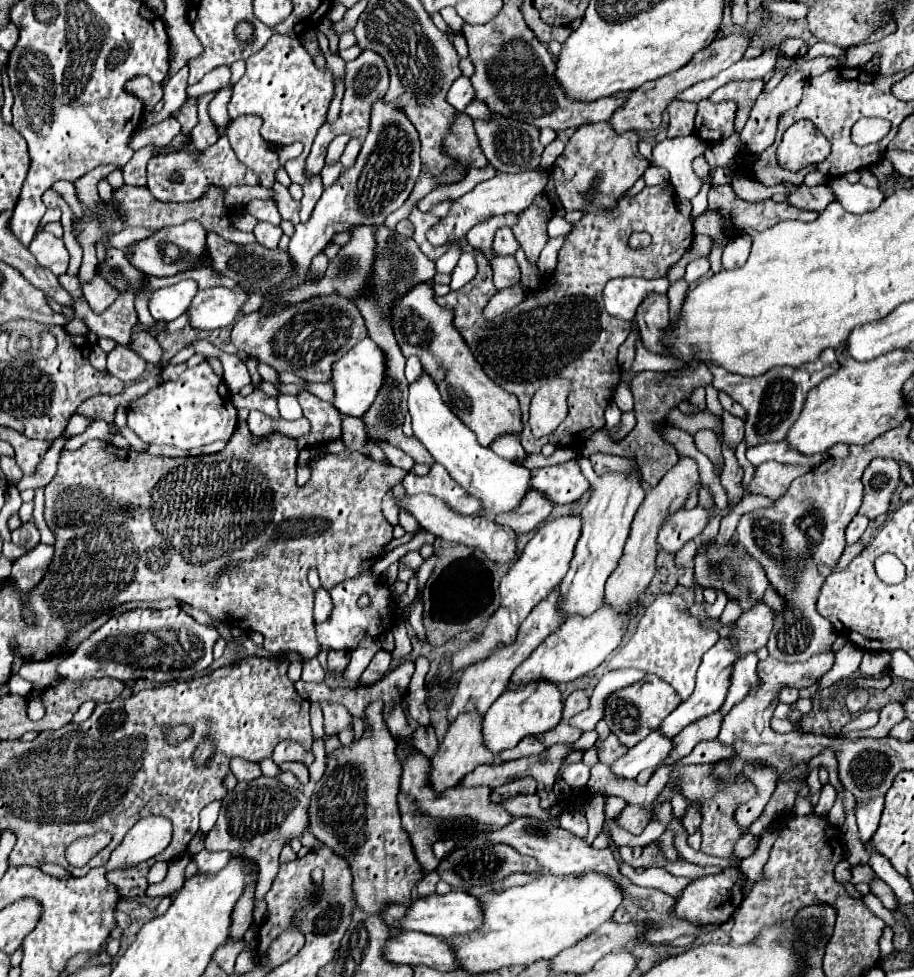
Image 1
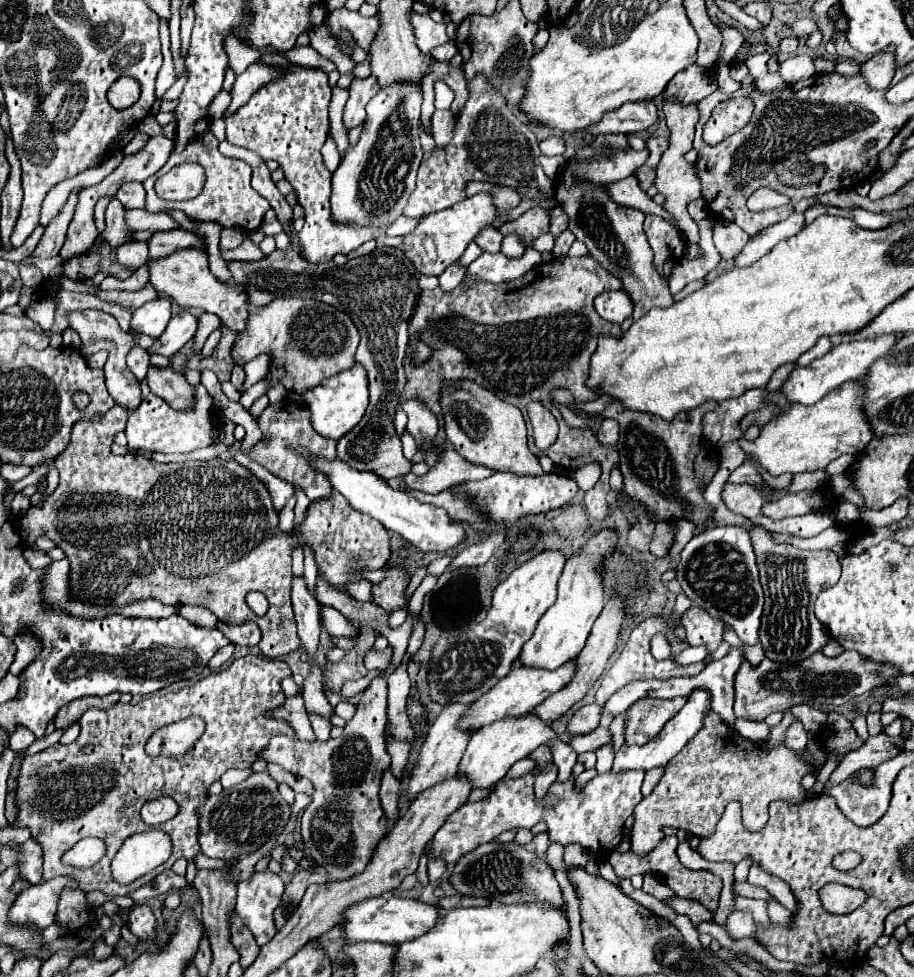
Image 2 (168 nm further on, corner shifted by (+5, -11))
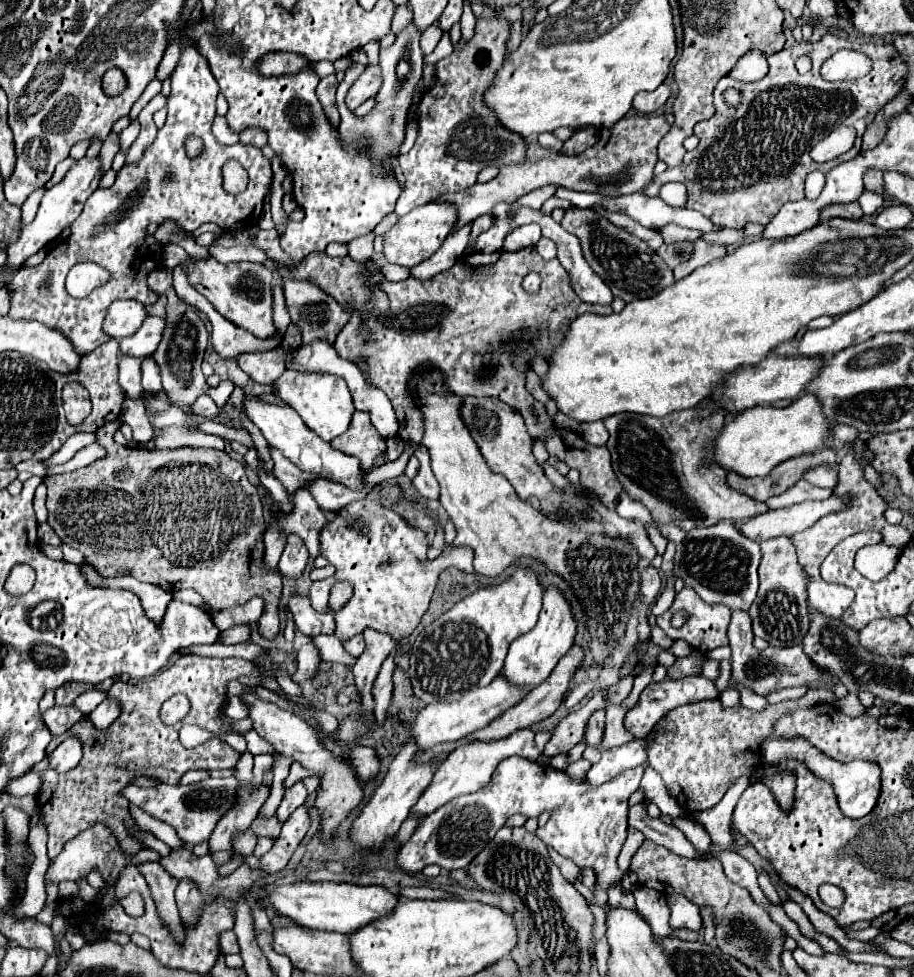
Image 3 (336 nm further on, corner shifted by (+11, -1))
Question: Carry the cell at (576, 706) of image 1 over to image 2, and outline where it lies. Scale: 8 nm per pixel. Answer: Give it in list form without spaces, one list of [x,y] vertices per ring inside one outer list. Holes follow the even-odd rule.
[[[597,703],[593,705],[585,705],[581,709],[577,709],[567,725],[567,731],[571,735],[579,735],[579,733],[589,733],[593,729],[597,729],[601,719],[601,707]]]

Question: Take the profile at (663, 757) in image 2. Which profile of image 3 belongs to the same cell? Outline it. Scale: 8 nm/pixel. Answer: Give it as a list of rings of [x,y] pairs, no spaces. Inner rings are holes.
[[[649,737],[627,743],[625,747],[615,747],[615,749],[603,751],[601,761],[595,763],[587,773],[589,785],[599,787],[599,785],[611,781],[613,777],[617,777],[619,773],[633,769],[637,765],[643,765],[645,763],[645,743],[649,743]]]

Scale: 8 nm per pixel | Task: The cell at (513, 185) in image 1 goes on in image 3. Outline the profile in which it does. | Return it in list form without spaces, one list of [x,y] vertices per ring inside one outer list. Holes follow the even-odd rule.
[[[427,203],[421,207],[415,207],[409,211],[409,215],[403,215],[397,219],[397,223],[383,235],[383,255],[389,263],[413,267],[421,261],[429,259],[445,241],[445,237],[451,233],[453,223],[457,221],[457,211],[449,207],[449,203]]]

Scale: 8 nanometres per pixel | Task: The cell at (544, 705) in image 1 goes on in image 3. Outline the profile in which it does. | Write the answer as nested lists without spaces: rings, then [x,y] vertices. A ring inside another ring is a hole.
[[[521,729],[515,731],[513,735],[497,741],[497,743],[467,743],[461,745],[457,751],[453,751],[453,755],[449,755],[449,759],[445,759],[445,763],[441,763],[437,767],[437,773],[433,775],[429,787],[423,791],[423,795],[419,797],[419,801],[411,807],[411,815],[419,815],[425,817],[429,813],[433,813],[435,809],[439,809],[441,805],[445,805],[447,801],[465,795],[465,793],[475,793],[481,787],[485,787],[497,767],[497,763],[509,755],[521,755],[525,759],[535,761],[541,751],[535,747],[533,741],[533,731],[531,729]]]

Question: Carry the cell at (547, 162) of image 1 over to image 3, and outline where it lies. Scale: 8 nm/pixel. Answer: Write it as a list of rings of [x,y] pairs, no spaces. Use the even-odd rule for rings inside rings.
[[[541,133],[541,135],[539,135],[539,143],[541,143],[543,147],[553,149],[553,151],[561,151],[561,147],[563,147],[563,141],[557,139],[553,133]]]

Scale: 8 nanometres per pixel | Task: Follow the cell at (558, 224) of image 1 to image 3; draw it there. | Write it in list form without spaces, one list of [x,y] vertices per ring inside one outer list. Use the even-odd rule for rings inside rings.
[[[529,223],[529,225],[521,225],[517,227],[517,231],[513,231],[513,235],[505,237],[503,249],[505,251],[517,251],[521,247],[527,245],[535,245],[541,239],[541,229],[537,223]]]

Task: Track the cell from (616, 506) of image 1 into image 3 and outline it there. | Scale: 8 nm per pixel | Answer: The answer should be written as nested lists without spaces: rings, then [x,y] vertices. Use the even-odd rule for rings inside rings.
[[[549,587],[543,595],[543,609],[541,609],[537,625],[529,633],[525,633],[521,639],[511,643],[501,675],[509,683],[529,693],[551,675],[557,661],[571,649],[573,639],[575,639],[575,619],[571,615],[571,607],[557,587]]]

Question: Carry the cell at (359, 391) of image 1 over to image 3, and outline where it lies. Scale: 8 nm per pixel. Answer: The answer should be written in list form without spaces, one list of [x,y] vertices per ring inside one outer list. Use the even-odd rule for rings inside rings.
[[[285,371],[281,377],[273,381],[273,395],[279,397],[287,407],[295,409],[303,423],[317,433],[323,441],[331,441],[337,435],[341,435],[355,413],[353,399],[349,393],[349,387],[345,379],[329,373],[297,373],[297,371]]]

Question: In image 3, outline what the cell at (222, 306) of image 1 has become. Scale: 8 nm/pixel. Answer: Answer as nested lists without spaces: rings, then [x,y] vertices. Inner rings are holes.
[[[147,317],[133,335],[123,337],[119,341],[119,353],[129,355],[129,357],[139,357],[139,359],[149,357],[157,349],[163,329],[165,329],[165,319]]]

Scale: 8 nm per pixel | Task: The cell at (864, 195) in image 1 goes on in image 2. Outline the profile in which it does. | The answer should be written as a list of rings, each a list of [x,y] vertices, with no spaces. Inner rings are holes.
[[[861,207],[851,209],[851,219],[855,225],[863,229],[883,229],[883,225],[889,225],[891,221],[895,221],[889,213],[873,213]]]

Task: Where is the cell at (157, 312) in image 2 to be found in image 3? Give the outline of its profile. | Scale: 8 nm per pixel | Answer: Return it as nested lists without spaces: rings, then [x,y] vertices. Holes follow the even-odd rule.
[[[115,299],[107,309],[103,331],[113,339],[121,339],[125,335],[133,335],[133,331],[141,327],[145,317],[147,311],[145,307],[141,307],[141,303],[129,299]]]

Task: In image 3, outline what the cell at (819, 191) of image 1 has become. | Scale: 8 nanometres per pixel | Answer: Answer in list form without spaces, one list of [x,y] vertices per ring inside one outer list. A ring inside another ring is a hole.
[[[843,203],[843,205],[837,205],[837,207],[825,207],[821,211],[821,219],[833,219],[833,217],[857,221],[857,219],[863,217],[863,211],[861,211],[859,203]]]

